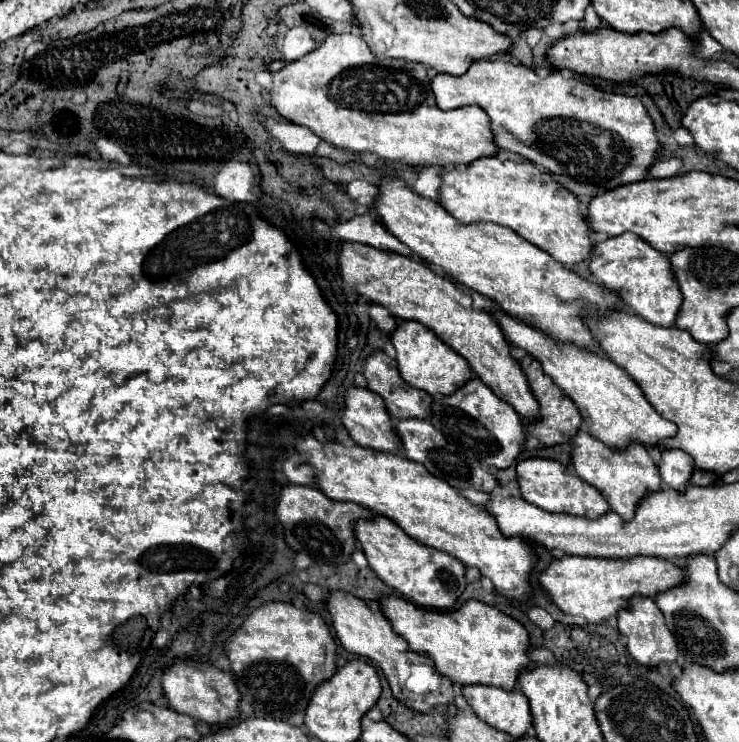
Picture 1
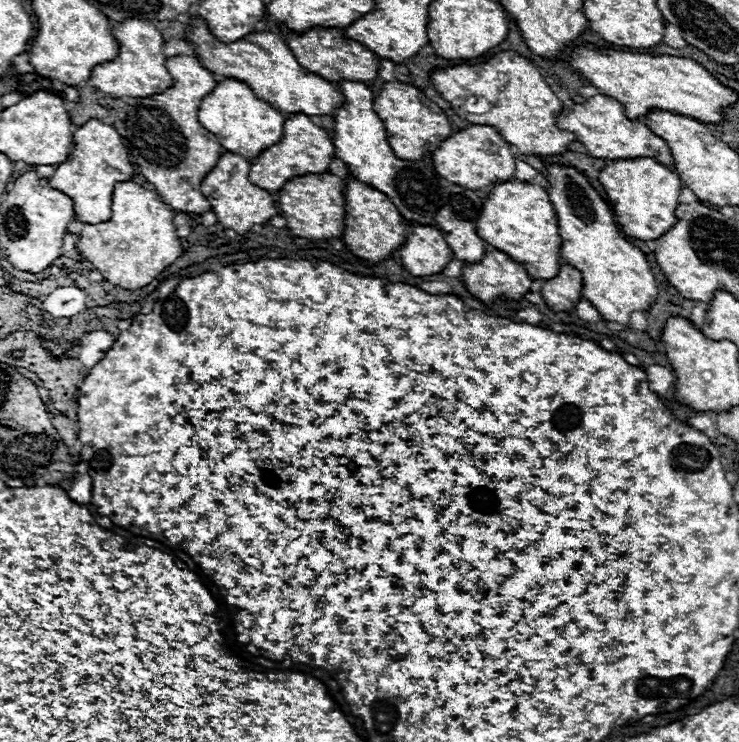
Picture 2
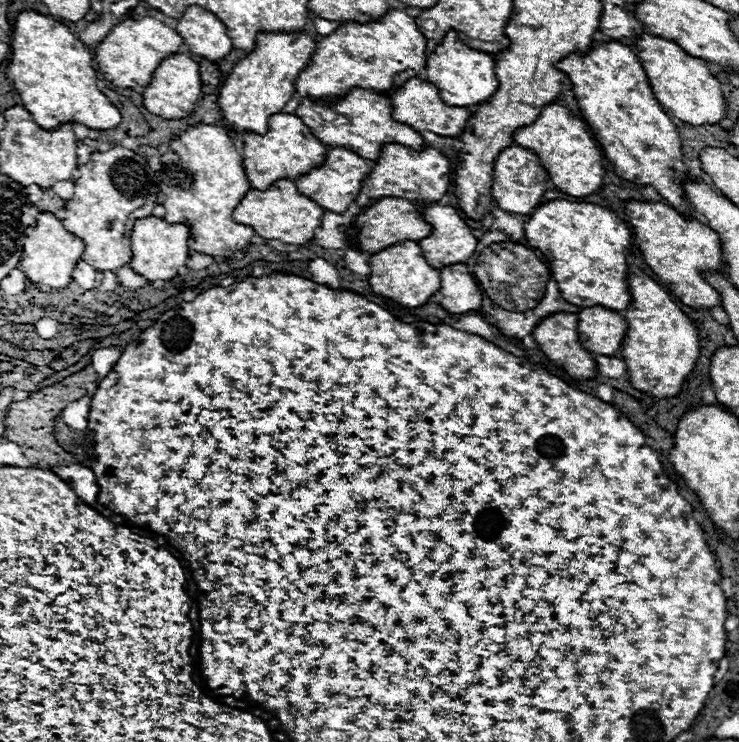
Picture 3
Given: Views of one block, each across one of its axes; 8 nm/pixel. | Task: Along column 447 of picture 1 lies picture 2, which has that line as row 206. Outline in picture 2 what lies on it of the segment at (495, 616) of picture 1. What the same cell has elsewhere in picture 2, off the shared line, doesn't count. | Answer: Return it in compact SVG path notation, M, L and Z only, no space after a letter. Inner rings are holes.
M652 158L614 160L600 172L598 180L624 234L638 240L656 240L676 222L674 210L678 206L680 178L668 166Z

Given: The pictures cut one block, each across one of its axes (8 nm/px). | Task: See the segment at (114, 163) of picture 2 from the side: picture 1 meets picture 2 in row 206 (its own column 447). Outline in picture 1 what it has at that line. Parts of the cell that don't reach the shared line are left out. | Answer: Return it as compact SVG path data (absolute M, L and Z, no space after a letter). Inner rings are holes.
M482 60L474 62L462 76L436 74L432 78L432 92L442 110L454 110L468 104L476 104L486 110L498 140L496 144L502 150L518 152L552 174L570 176L572 180L596 186L598 190L610 190L620 184L648 178L660 150L654 122L638 98L602 92L592 84L578 78L566 78L556 70L542 78L528 66L514 66L506 60Z

